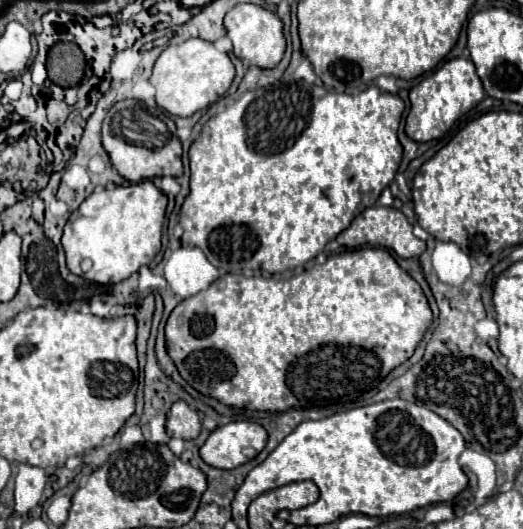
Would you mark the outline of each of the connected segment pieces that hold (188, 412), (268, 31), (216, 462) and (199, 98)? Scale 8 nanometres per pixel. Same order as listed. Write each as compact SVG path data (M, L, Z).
M176 401L166 419L166 433L170 437L180 437L180 439L196 439L202 429L200 417L194 409L190 409L184 401Z
M252 3L236 5L224 17L224 29L234 45L234 49L232 49L234 57L244 61L246 65L258 67L258 69L272 69L280 63L284 49L286 49L286 41L282 35L282 21L278 19L278 15L274 11L268 11L268 9L252 5Z
M232 421L210 433L200 447L204 463L216 469L236 469L254 459L266 445L266 431L252 421Z
M188 39L178 45L166 47L154 63L150 83L156 87L156 105L176 117L192 117L196 111L208 109L222 97L234 79L234 65L228 53L214 49L212 43L202 39Z

